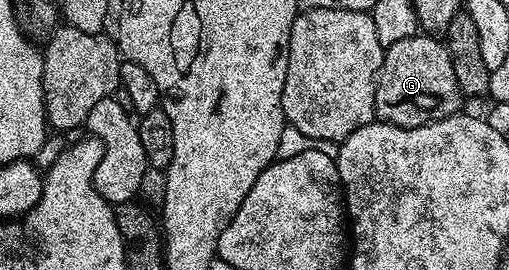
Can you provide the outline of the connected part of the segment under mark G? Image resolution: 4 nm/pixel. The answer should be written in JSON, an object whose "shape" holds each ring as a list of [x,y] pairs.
{"shape":[[[418,32],[414,36],[406,36],[406,40],[398,40],[398,44],[390,44],[384,52],[380,65],[380,75],[376,78],[376,118],[395,126],[425,126],[428,122],[437,122],[448,118],[461,109],[462,95],[458,88],[458,80],[454,80],[454,64],[450,60],[450,52],[439,37],[428,32]]]}

